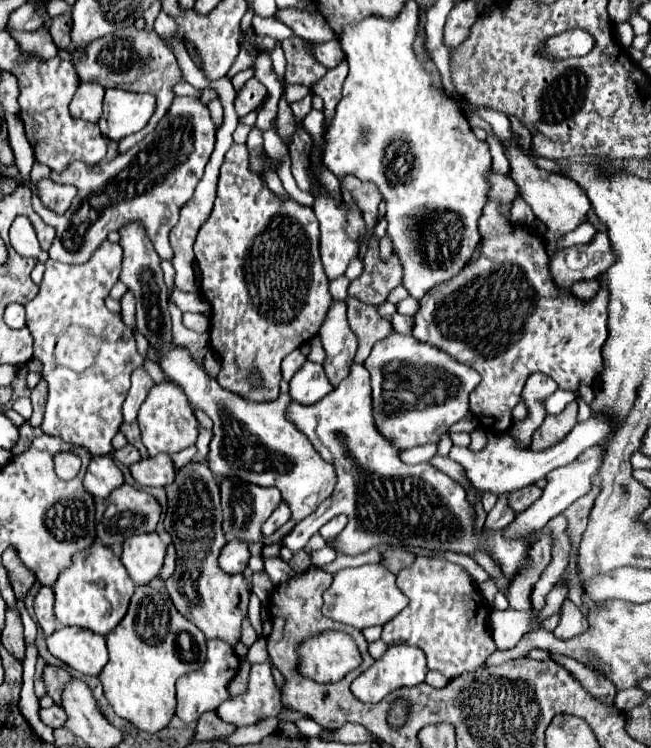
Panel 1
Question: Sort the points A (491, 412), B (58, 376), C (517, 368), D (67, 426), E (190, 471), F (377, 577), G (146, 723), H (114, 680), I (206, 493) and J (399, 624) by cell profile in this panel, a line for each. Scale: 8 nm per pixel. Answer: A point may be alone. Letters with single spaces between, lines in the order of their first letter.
A C
B D
E I
F
G H
J

